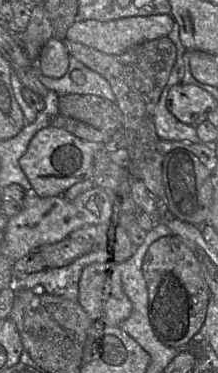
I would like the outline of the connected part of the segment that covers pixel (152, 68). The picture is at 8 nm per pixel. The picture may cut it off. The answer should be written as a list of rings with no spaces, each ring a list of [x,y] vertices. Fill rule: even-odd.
[[[168,36],[146,41],[135,45],[120,55],[109,55],[81,43],[64,39],[63,44],[68,54],[89,69],[103,76],[115,95],[115,101],[123,114],[123,132],[127,141],[127,151],[130,163],[127,171],[130,176],[132,197],[140,211],[147,213],[155,222],[163,222],[173,216],[168,209],[168,200],[164,187],[164,158],[165,155],[159,151],[160,138],[154,125],[154,109],[163,91],[168,87],[169,76],[177,58],[177,48]]]

